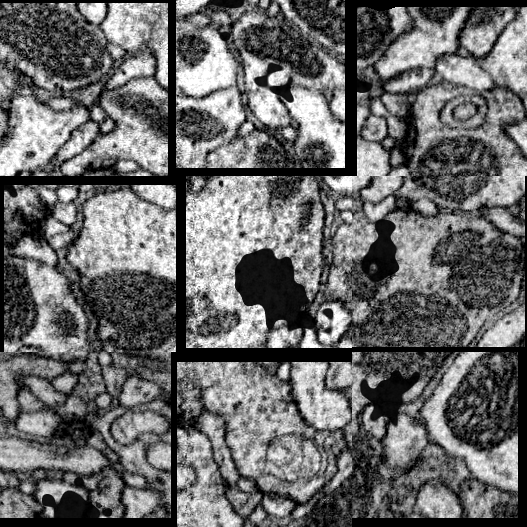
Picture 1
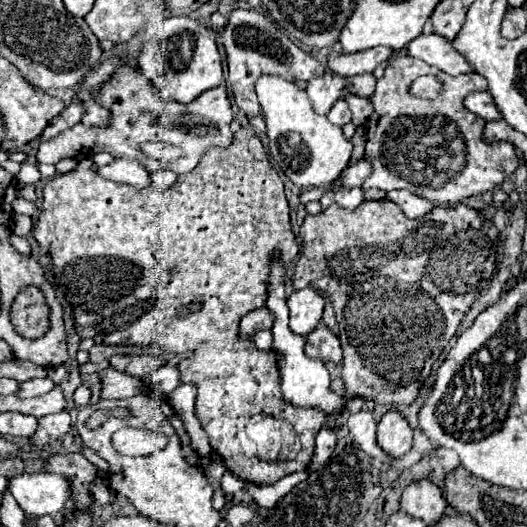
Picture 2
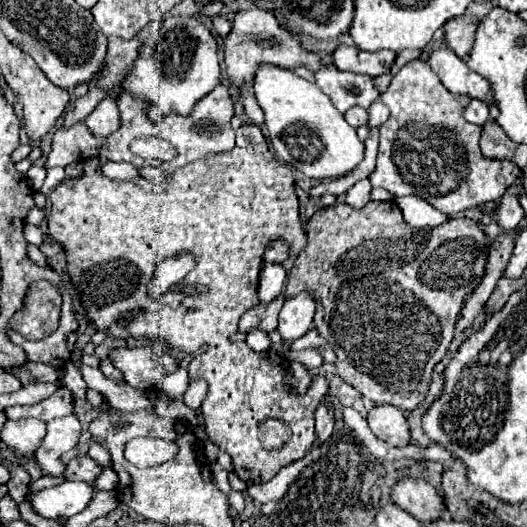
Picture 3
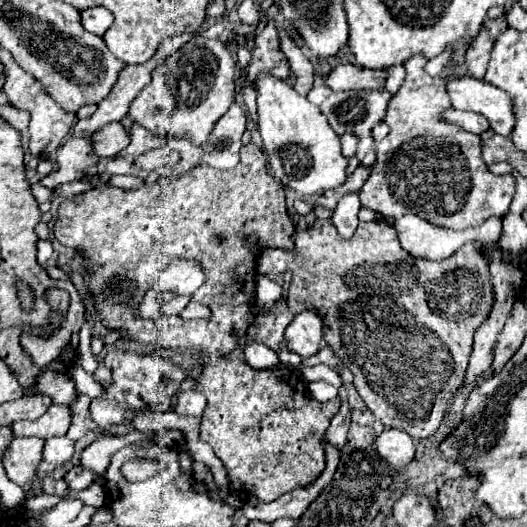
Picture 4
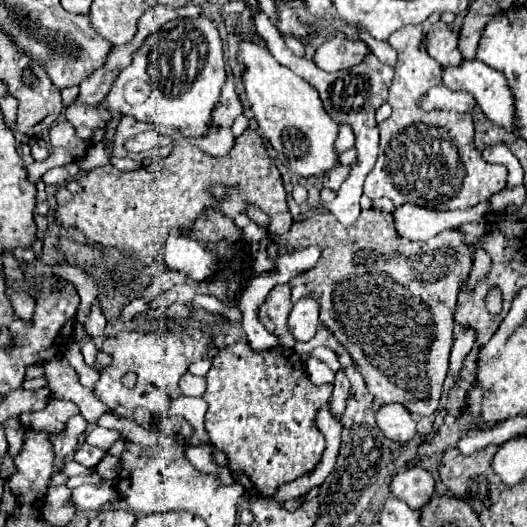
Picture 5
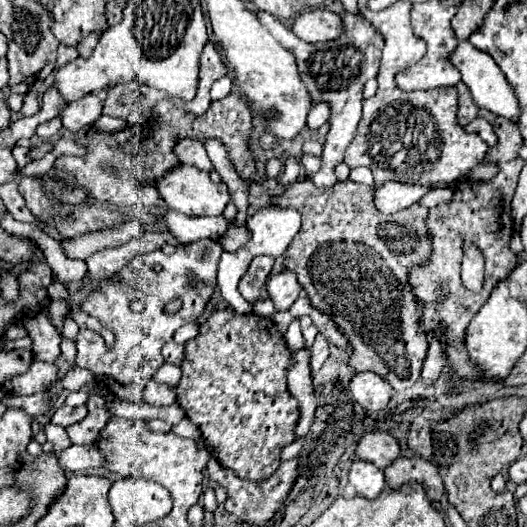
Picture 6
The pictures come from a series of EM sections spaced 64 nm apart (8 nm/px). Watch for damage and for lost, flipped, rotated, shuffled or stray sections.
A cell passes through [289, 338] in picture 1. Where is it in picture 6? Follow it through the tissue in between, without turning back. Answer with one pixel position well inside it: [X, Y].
[254, 286]

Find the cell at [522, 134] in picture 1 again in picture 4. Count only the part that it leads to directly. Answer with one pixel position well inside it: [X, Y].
[473, 123]

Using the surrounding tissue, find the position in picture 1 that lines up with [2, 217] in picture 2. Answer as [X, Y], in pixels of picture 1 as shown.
[38, 237]

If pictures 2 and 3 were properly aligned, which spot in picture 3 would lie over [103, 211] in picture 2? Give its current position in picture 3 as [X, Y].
[107, 214]

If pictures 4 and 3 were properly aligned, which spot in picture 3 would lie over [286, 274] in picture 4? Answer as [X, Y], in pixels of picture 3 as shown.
[290, 258]

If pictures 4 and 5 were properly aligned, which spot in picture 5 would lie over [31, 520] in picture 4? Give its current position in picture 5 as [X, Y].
[42, 504]

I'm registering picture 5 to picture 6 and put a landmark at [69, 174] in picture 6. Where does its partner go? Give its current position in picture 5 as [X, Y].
[87, 216]

